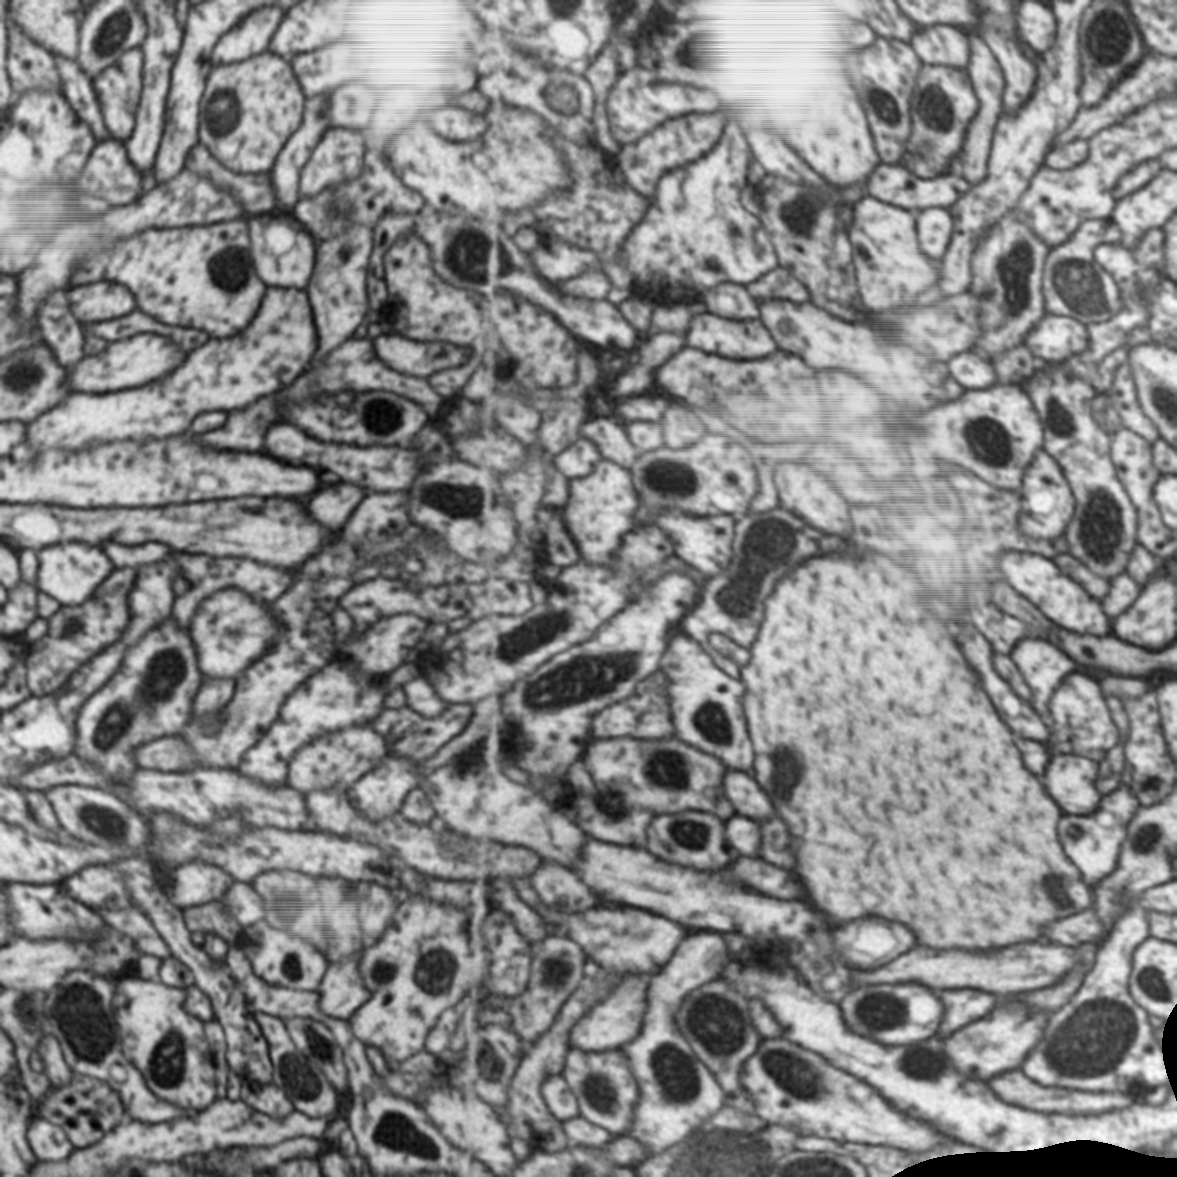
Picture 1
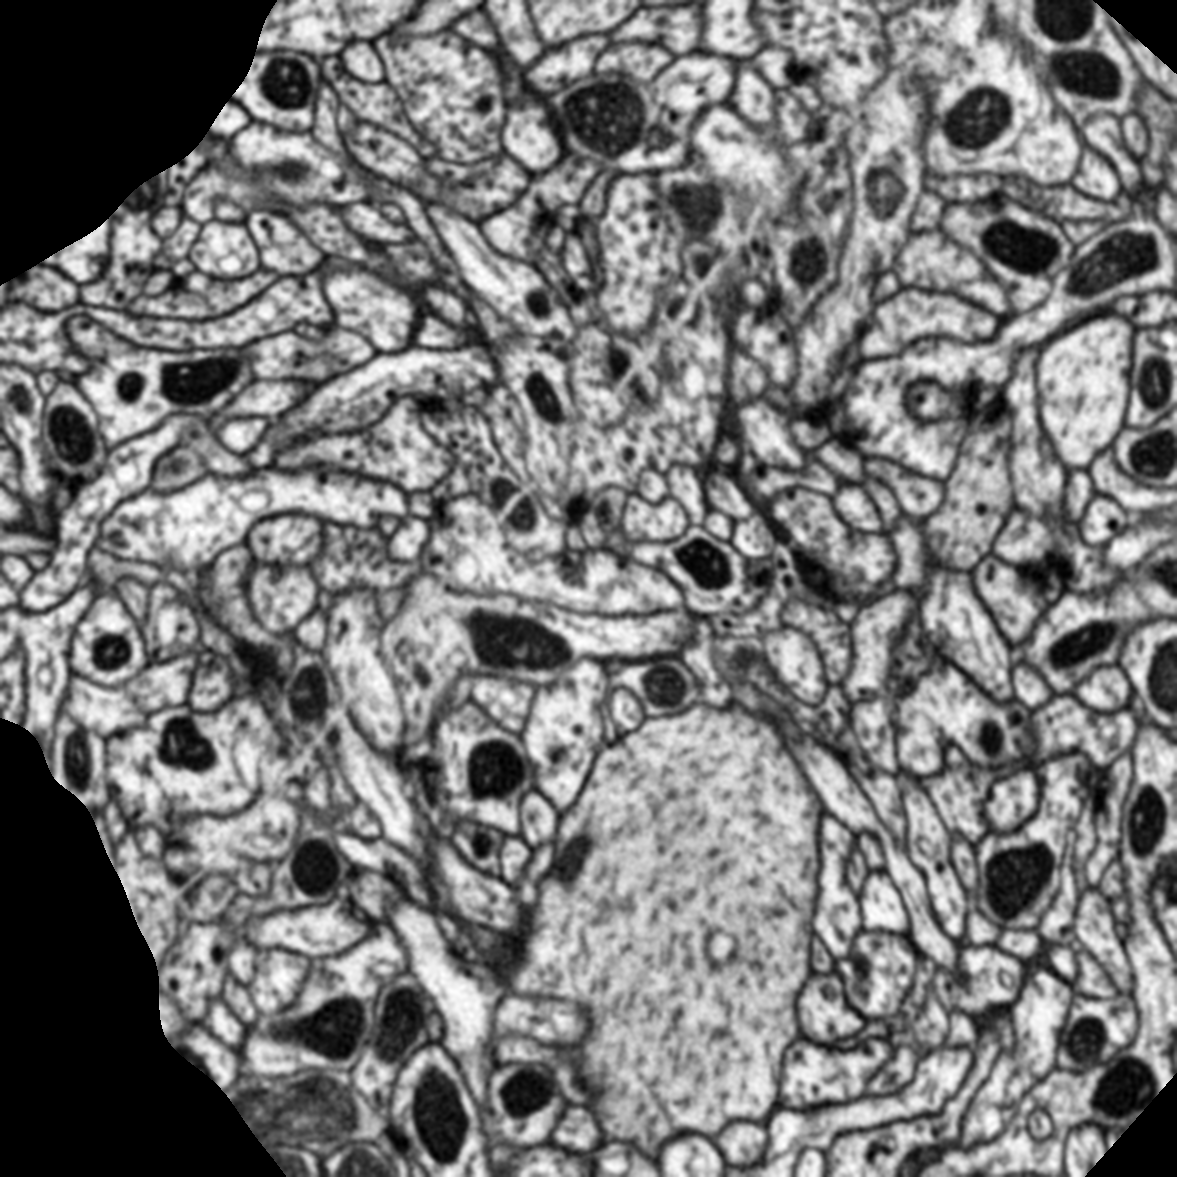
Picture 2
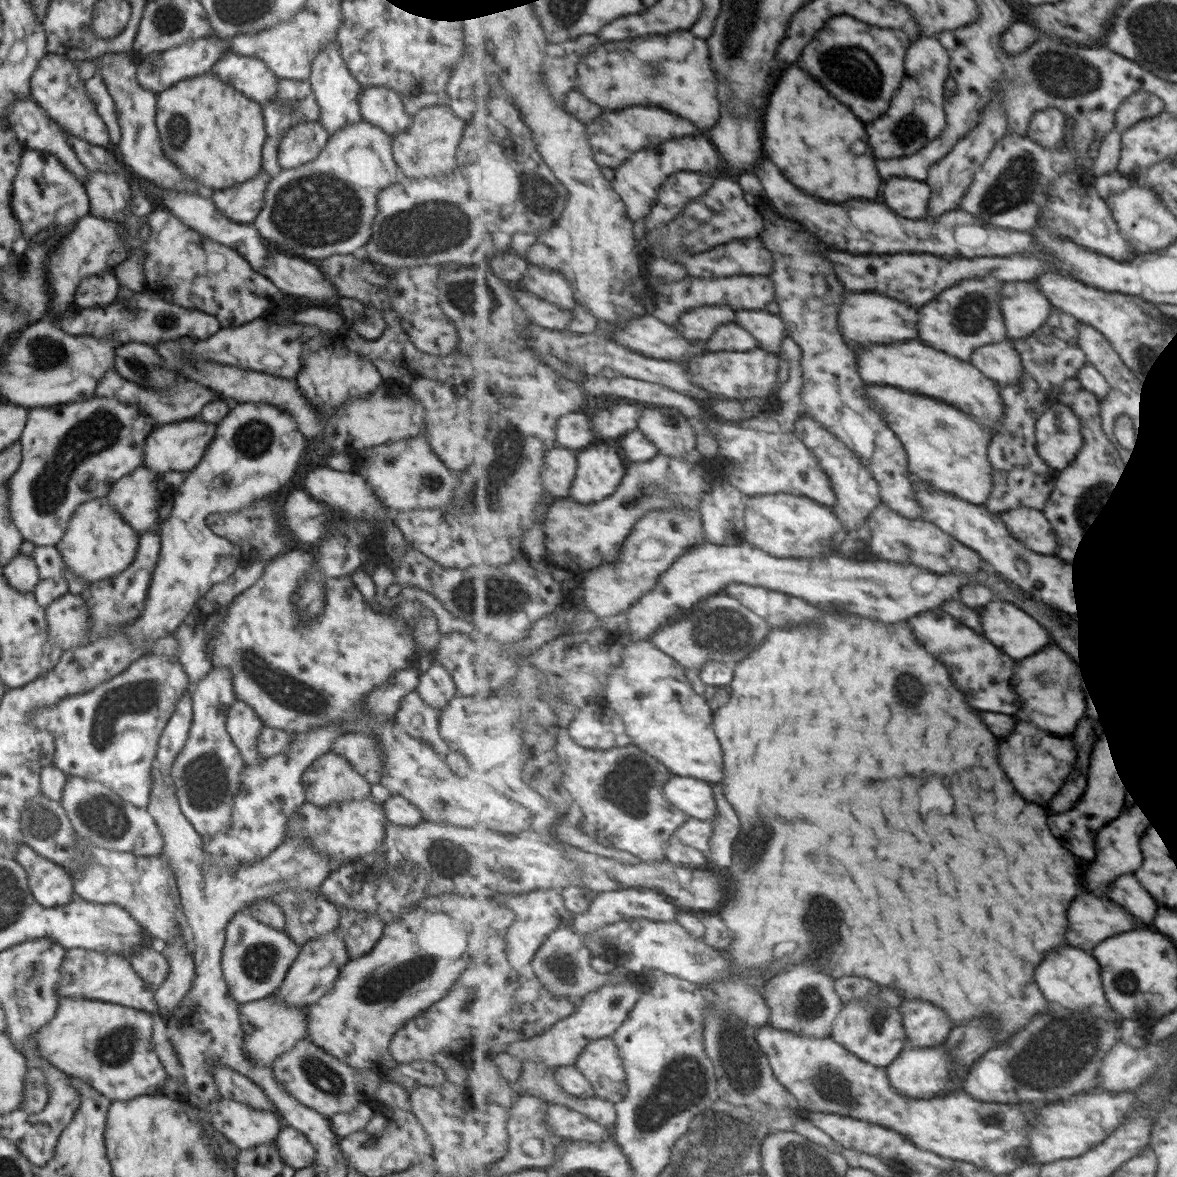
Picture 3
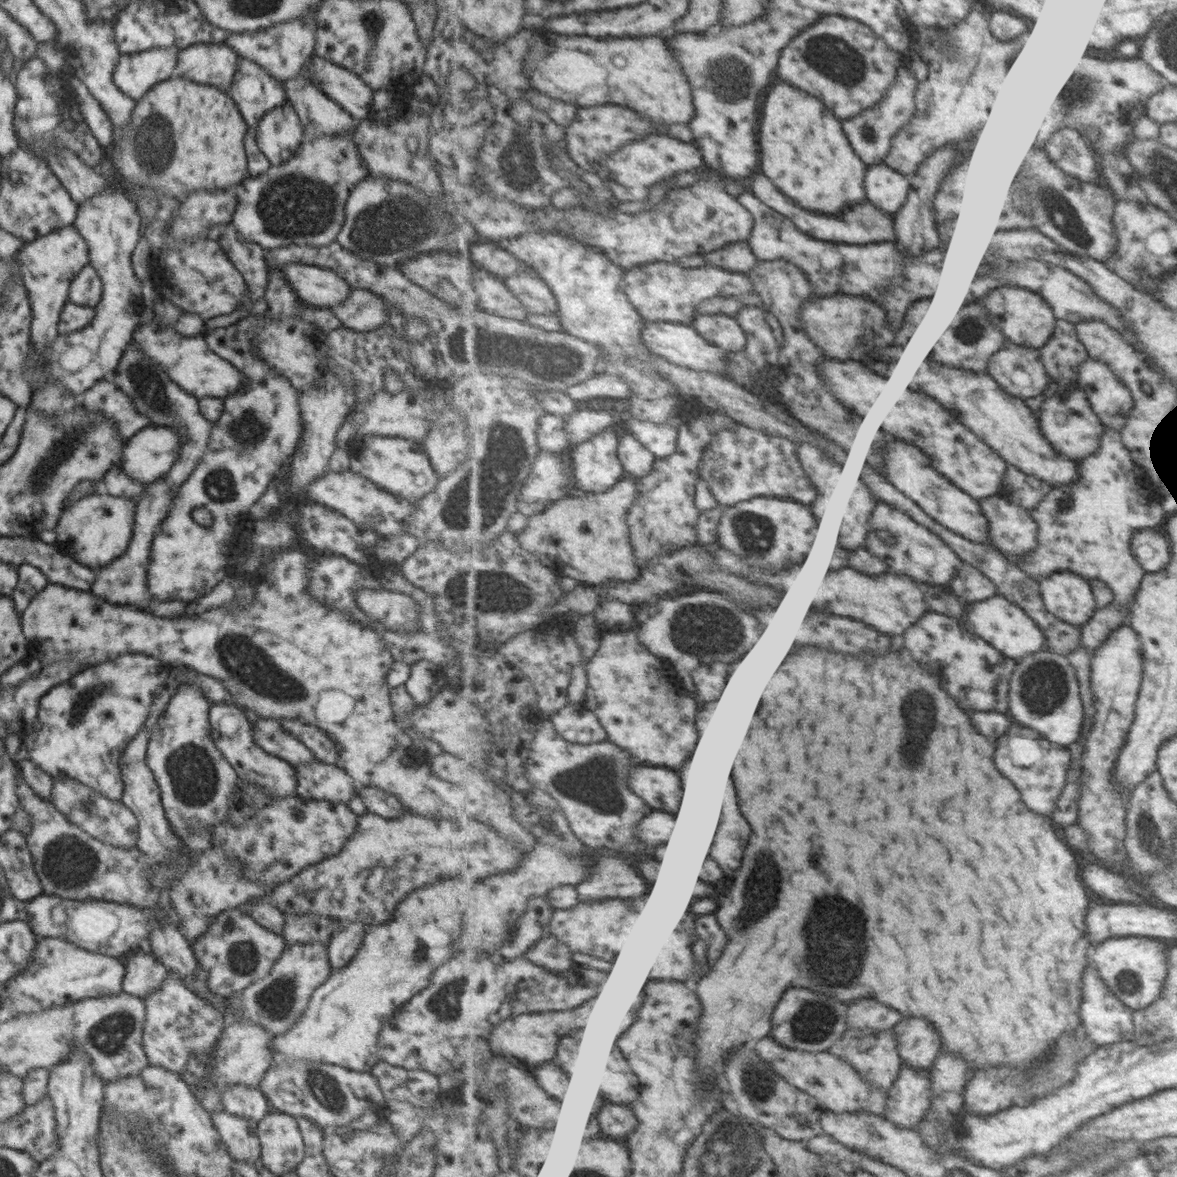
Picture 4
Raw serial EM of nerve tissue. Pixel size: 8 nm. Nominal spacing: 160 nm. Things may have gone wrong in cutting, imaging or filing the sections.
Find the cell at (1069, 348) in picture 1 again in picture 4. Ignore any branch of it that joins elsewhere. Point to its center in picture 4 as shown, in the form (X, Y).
(1023, 315)

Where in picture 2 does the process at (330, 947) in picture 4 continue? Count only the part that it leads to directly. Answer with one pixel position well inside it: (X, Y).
(211, 687)

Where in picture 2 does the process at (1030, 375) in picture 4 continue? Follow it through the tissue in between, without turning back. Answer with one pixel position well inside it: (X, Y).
(1030, 689)

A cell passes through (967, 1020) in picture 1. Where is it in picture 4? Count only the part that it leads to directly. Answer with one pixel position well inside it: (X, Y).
(920, 1045)

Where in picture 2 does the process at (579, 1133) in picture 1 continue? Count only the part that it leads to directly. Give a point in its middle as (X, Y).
(238, 999)

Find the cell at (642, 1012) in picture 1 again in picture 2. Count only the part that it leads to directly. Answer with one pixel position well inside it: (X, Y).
(329, 931)

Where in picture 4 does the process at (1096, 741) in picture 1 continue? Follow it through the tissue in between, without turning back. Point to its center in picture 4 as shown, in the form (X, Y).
(1046, 691)

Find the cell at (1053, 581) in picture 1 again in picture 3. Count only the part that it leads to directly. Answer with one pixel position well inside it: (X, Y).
(1055, 581)

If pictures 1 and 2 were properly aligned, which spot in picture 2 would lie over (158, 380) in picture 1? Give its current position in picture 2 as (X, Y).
(373, 160)

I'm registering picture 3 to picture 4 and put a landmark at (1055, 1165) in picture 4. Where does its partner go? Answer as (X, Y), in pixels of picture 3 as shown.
(1050, 1163)

